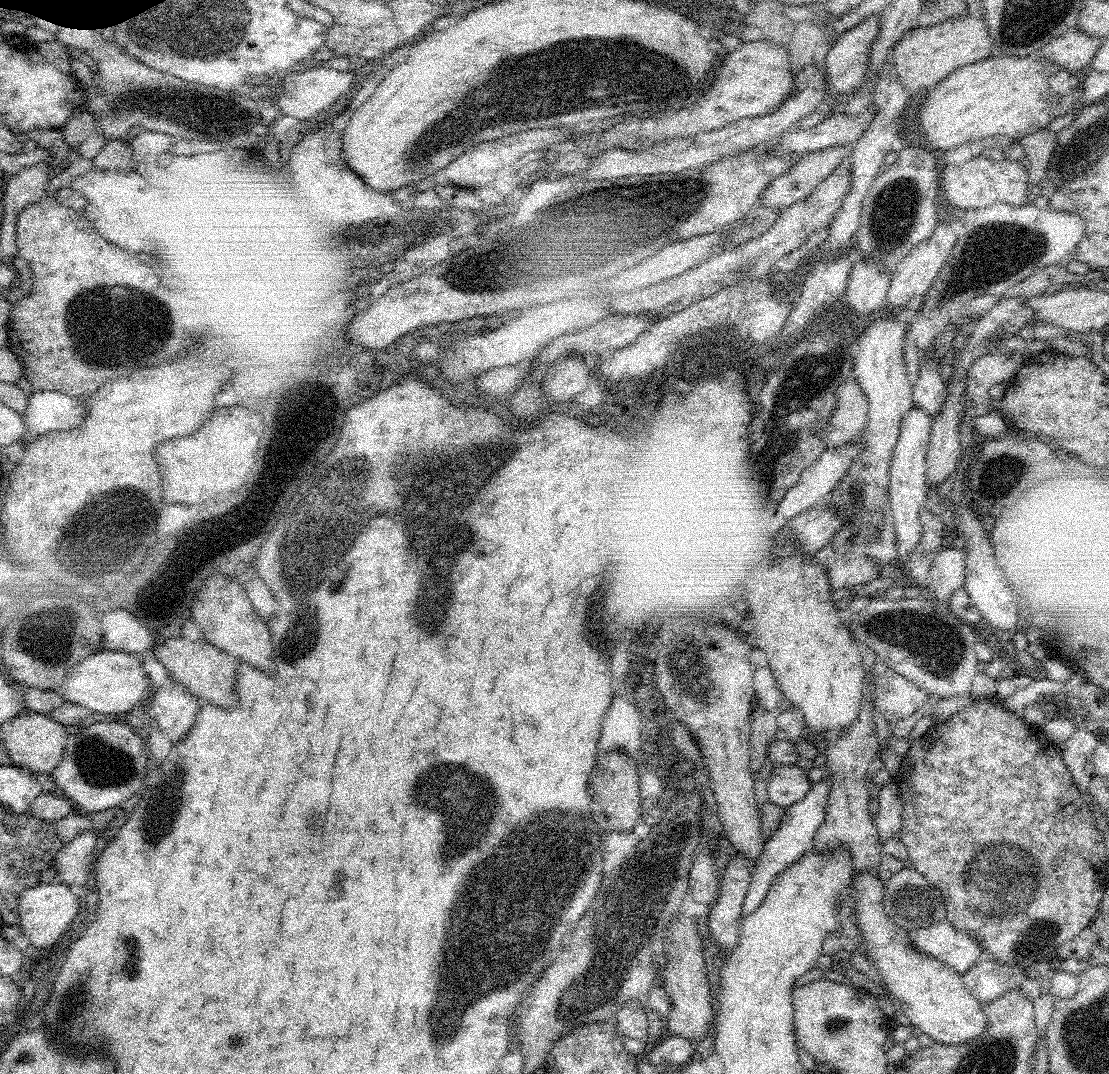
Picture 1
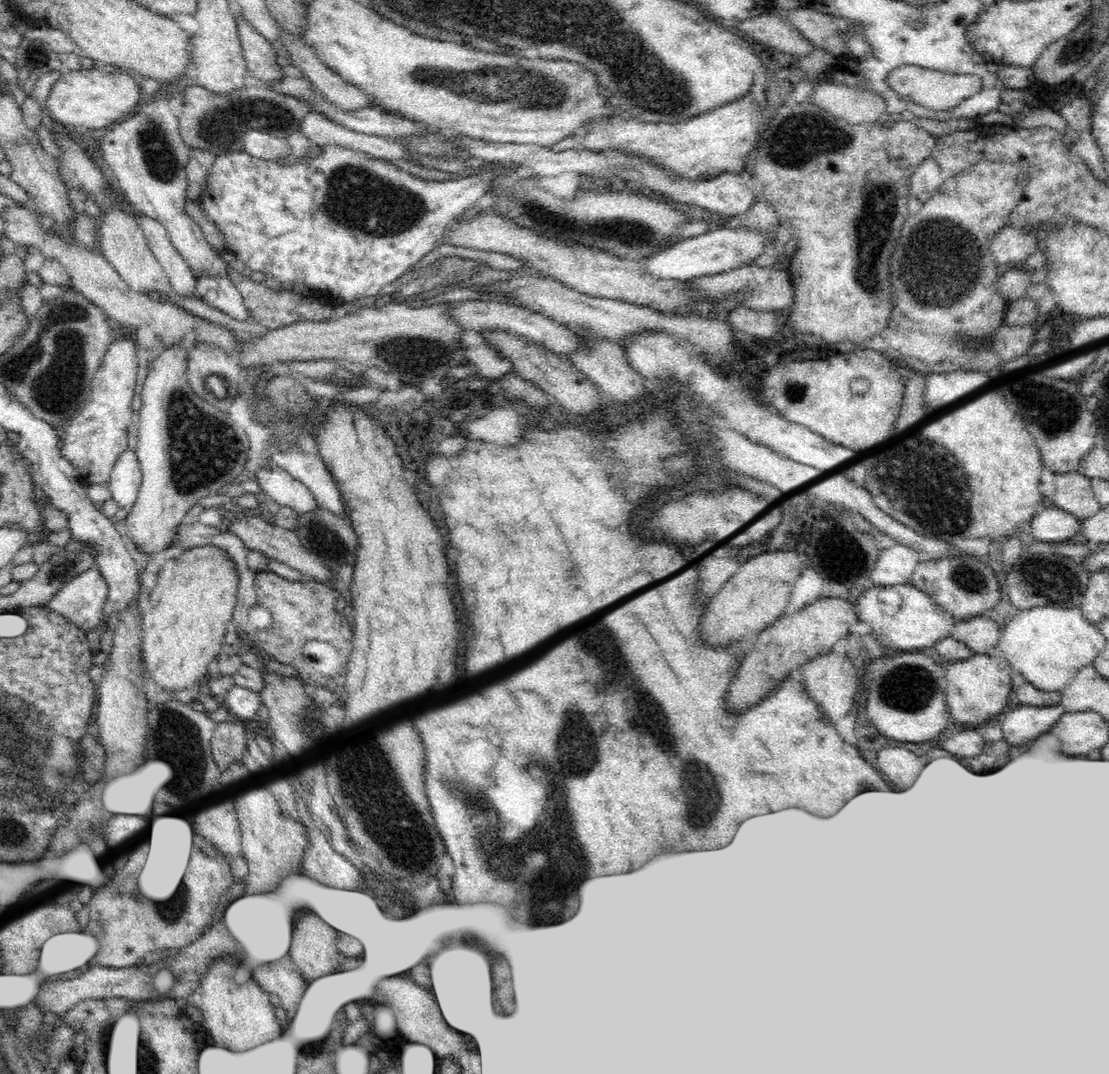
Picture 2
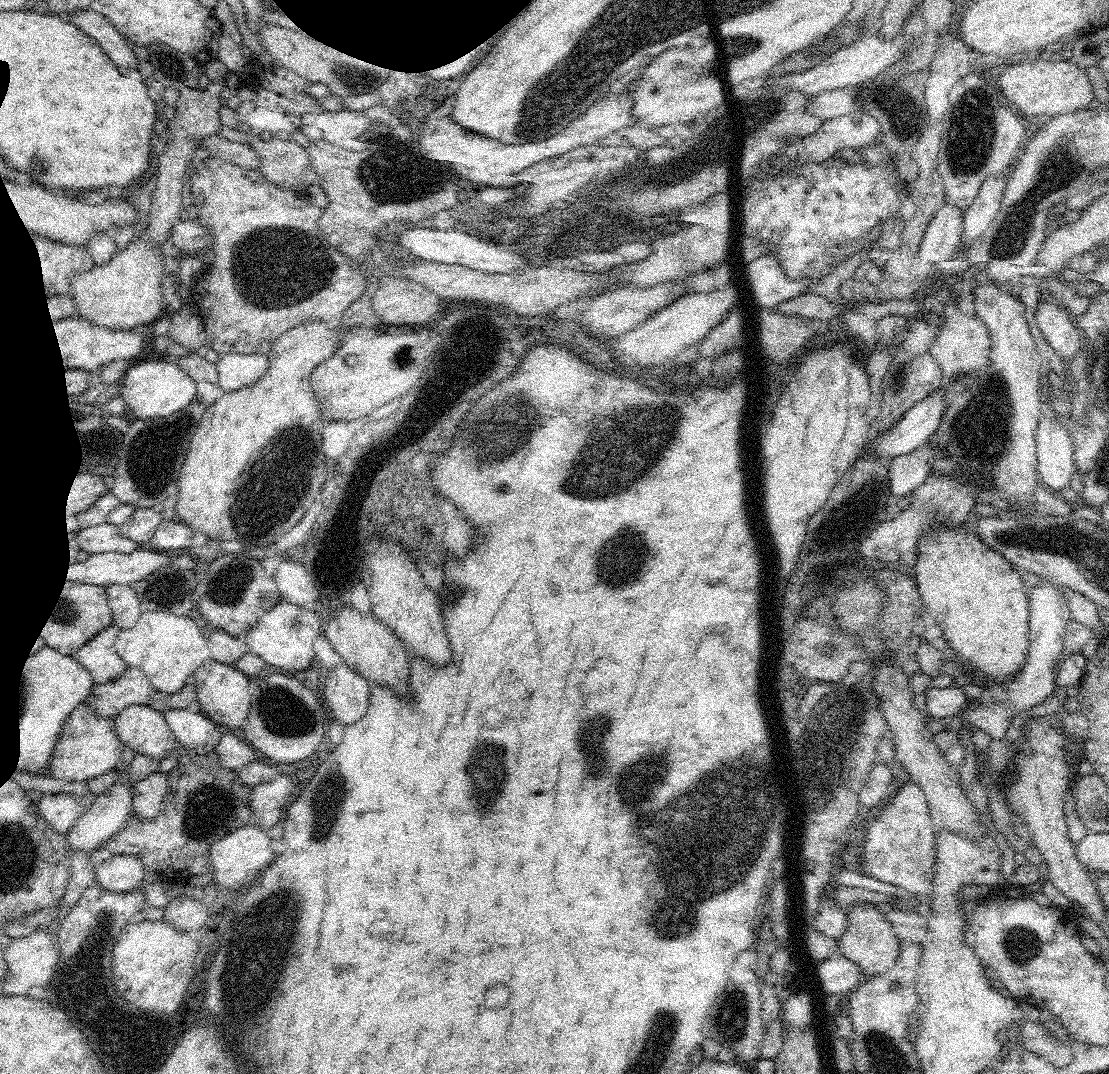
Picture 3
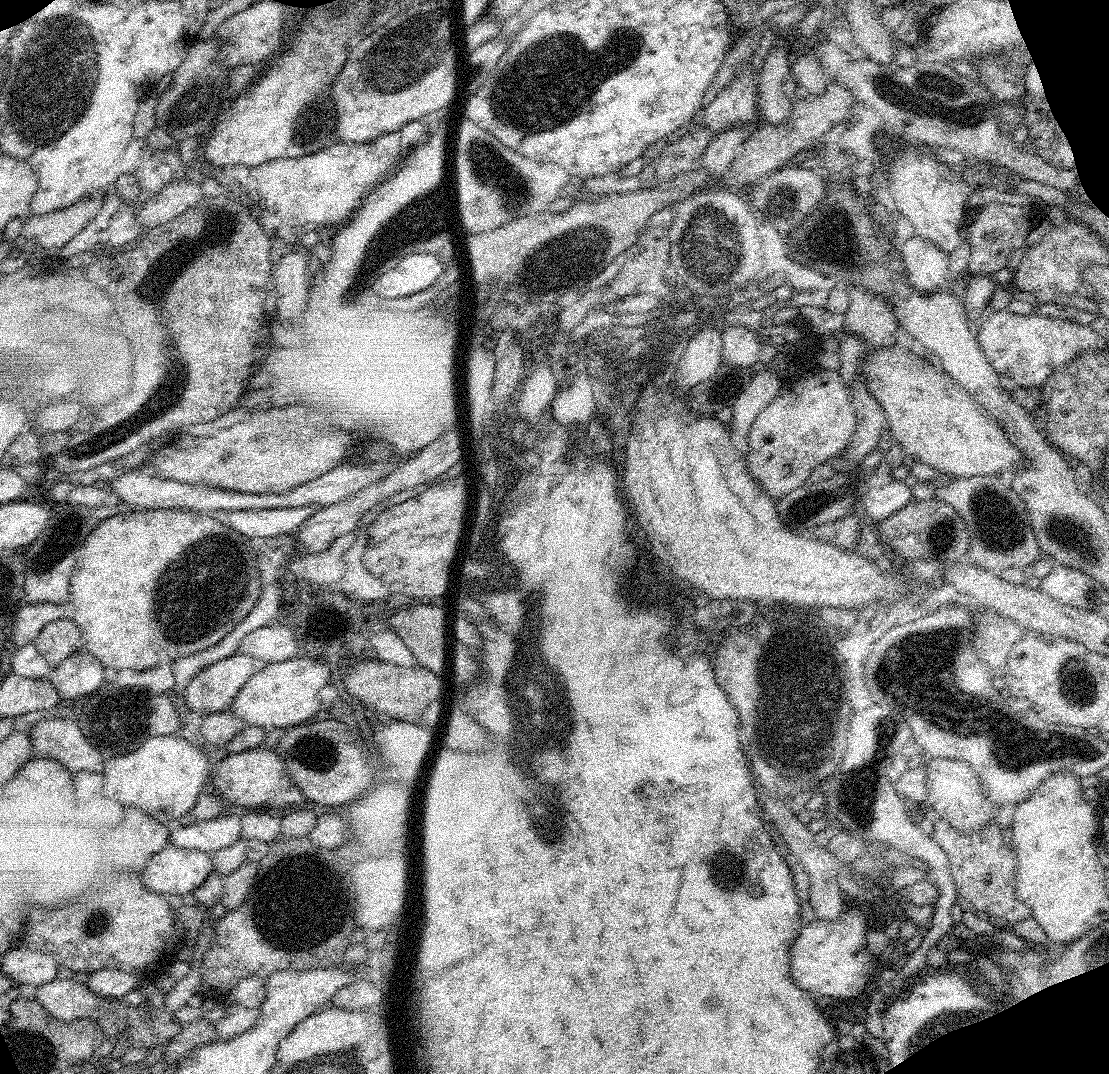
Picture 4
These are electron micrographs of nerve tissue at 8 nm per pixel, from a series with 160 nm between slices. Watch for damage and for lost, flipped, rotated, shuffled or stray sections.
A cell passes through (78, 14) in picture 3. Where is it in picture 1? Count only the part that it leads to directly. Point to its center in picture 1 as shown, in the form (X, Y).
(0, 139)

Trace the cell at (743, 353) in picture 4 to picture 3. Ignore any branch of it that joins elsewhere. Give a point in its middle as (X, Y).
(909, 472)

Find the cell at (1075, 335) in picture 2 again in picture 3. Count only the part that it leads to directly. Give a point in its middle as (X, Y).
(75, 343)

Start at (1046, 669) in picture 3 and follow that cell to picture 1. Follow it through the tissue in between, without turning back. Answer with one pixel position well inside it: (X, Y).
(794, 837)

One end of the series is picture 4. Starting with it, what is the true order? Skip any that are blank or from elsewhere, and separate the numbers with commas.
4, 2, 3, 1

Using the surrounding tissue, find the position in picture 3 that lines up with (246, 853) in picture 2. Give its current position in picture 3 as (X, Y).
(925, 901)

